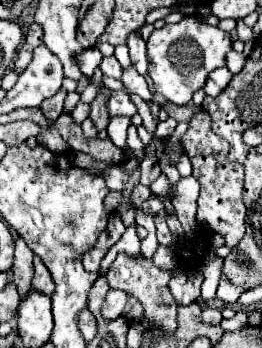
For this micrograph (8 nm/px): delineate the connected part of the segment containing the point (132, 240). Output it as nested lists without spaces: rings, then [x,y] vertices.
[[[130,225],[130,227],[126,229],[126,233],[122,235],[122,239],[120,239],[116,245],[112,245],[112,249],[108,249],[108,253],[104,255],[104,259],[102,259],[102,263],[100,263],[100,269],[98,269],[100,275],[110,269],[110,263],[116,259],[116,255],[118,255],[120,251],[126,251],[126,253],[132,257],[140,257],[142,255],[141,240],[138,235],[136,235],[136,225]]]

